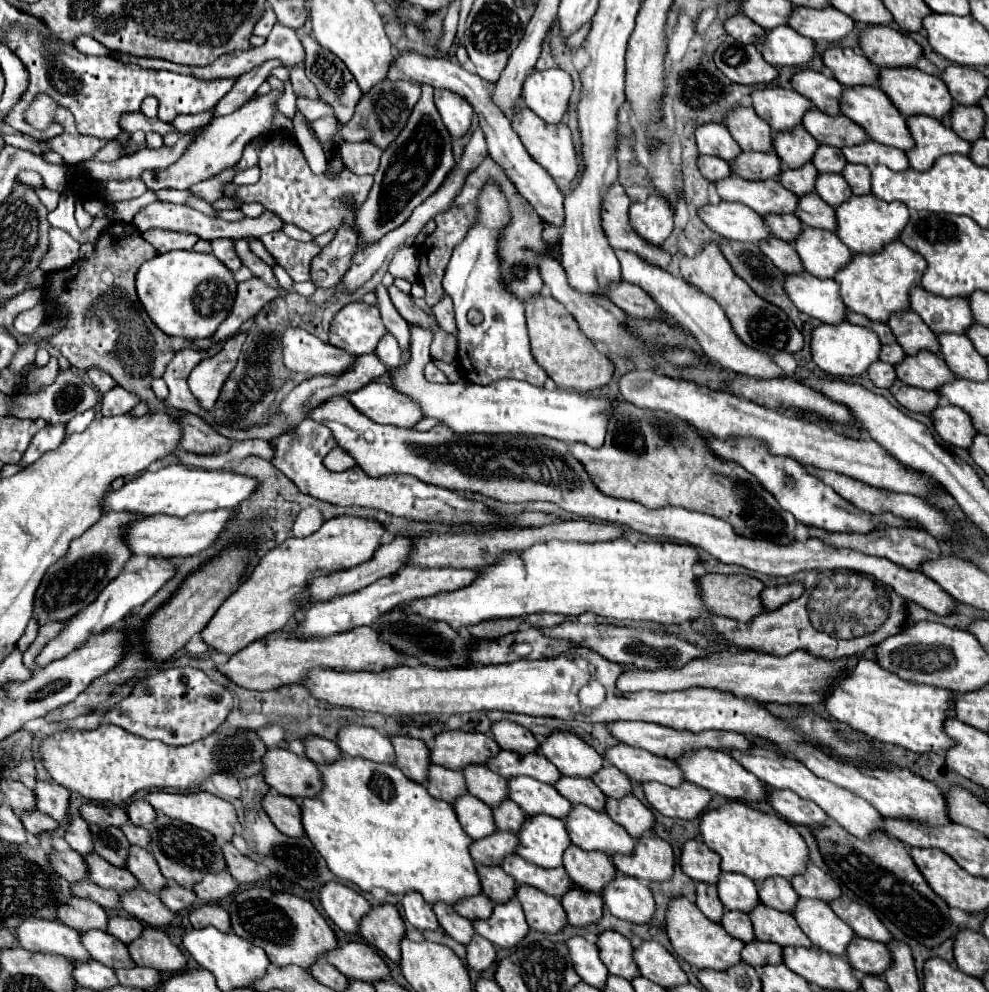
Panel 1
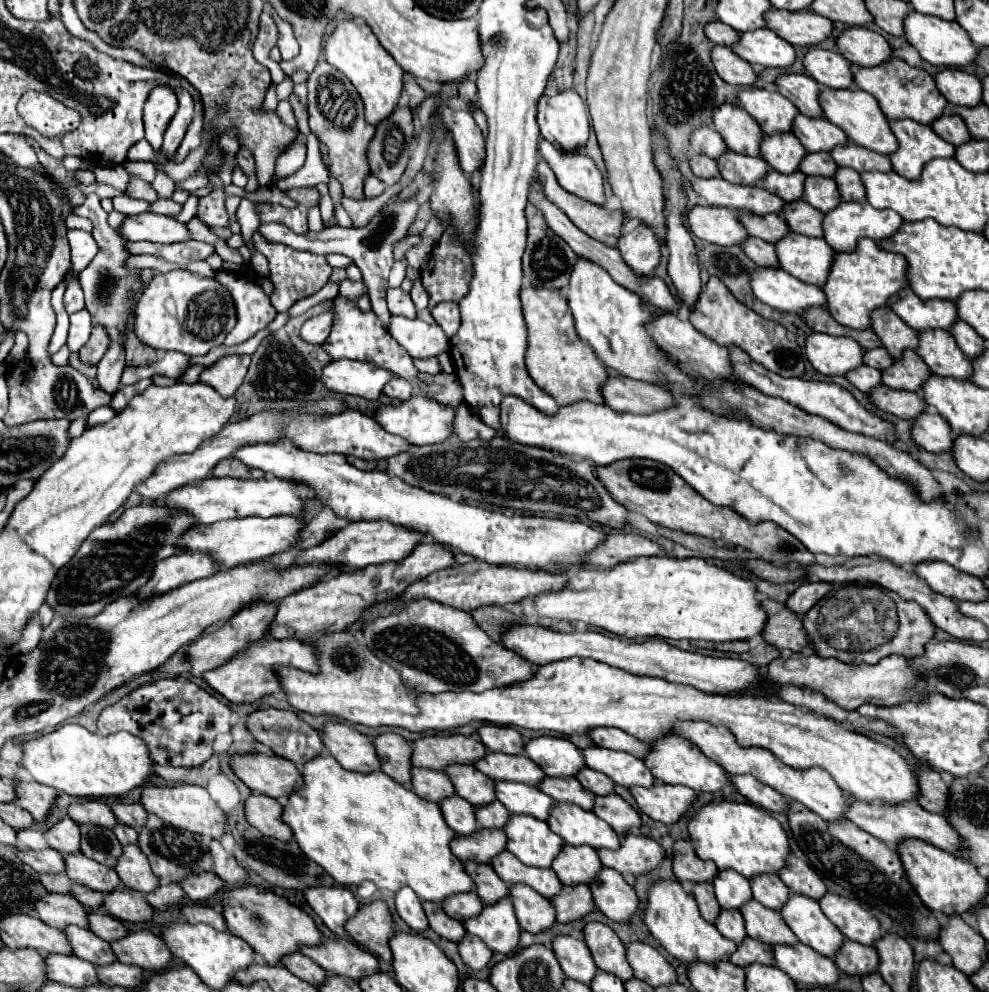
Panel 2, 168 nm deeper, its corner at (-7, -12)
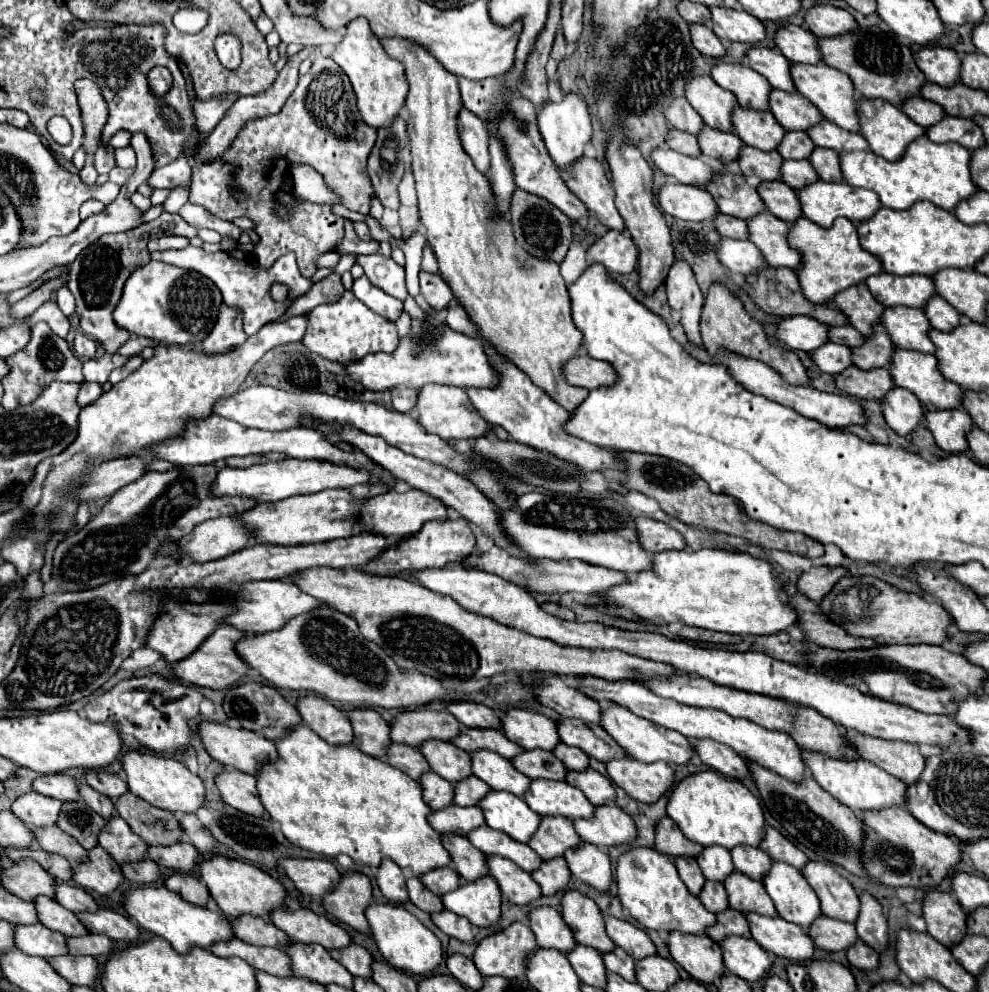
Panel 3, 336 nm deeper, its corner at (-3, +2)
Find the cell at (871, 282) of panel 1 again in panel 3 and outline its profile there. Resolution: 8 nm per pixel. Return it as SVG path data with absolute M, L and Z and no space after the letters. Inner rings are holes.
M798 218L790 224L786 238L788 244L794 250L798 250L802 258L796 276L804 292L804 298L814 304L828 304L836 292L842 292L844 288L860 284L868 276L882 272L880 260L876 260L876 256L860 248L856 226L850 220L836 220L832 228L820 228L818 224L812 224L808 218Z

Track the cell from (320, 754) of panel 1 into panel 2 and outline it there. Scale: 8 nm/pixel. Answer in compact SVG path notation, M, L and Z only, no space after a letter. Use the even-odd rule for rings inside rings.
M266 708L266 710L256 710L254 714L248 716L246 720L246 726L250 728L250 732L254 734L254 738L272 748L278 756L284 756L288 758L290 762L294 762L298 768L302 768L308 760L316 758L322 754L322 738L320 734L310 728L304 720L298 718L296 712L290 712L290 710L276 710L276 708Z

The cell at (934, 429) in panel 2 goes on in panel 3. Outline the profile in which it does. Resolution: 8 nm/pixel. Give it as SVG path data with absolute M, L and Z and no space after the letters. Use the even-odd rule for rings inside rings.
M892 388L882 400L882 414L886 418L886 424L900 436L906 436L912 432L918 422L924 418L924 408L916 396L912 396L904 388Z

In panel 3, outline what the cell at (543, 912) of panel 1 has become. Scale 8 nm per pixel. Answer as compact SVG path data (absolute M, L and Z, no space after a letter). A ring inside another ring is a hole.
M486 856L486 862L488 874L496 878L502 896L512 904L530 904L542 894L532 876L522 868L516 868L516 864L512 864L510 860L504 860L500 856Z

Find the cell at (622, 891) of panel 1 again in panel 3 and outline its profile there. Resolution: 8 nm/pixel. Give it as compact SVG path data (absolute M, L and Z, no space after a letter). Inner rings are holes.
M582 842L576 848L564 852L564 860L572 876L580 878L582 882L590 884L596 890L606 892L608 886L612 884L608 854L602 852L598 846Z

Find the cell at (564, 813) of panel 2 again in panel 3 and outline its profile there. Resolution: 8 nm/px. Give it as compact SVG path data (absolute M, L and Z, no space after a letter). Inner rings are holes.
M532 780L524 802L540 816L564 816L570 820L590 818L594 806L588 798L574 786L554 780Z

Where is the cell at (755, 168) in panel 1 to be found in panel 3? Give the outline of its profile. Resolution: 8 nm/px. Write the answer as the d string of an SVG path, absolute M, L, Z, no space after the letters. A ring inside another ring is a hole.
M702 126L698 132L698 144L706 158L728 164L738 158L738 152L742 148L742 140L732 132L714 130L708 126Z

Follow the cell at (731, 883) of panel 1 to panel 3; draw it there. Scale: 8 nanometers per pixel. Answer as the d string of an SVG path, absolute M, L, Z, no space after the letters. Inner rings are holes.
M720 846L704 848L700 852L700 856L696 856L696 862L698 862L700 870L704 872L706 880L722 882L734 870L734 864L730 860L730 852Z

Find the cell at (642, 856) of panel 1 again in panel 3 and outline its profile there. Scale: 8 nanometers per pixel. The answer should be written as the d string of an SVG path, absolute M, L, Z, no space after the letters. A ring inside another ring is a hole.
M616 804L594 806L590 820L572 820L578 836L596 846L616 846L636 838L634 820Z

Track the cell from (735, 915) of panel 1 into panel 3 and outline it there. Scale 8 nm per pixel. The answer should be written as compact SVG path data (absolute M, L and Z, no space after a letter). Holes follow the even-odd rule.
M706 880L706 884L702 886L702 890L698 894L698 900L704 904L704 908L708 908L714 914L728 908L728 896L726 896L726 890L720 882Z

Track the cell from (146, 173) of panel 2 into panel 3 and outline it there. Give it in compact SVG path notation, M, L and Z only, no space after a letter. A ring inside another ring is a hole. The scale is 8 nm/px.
M130 146L116 150L116 164L120 168L134 168L136 166L136 154Z

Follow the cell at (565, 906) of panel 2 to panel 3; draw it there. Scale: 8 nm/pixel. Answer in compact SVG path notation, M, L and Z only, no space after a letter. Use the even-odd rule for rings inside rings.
M554 858L554 860L544 860L540 868L532 872L532 878L540 884L544 896L552 896L554 892L566 888L570 880L570 872L562 858Z

